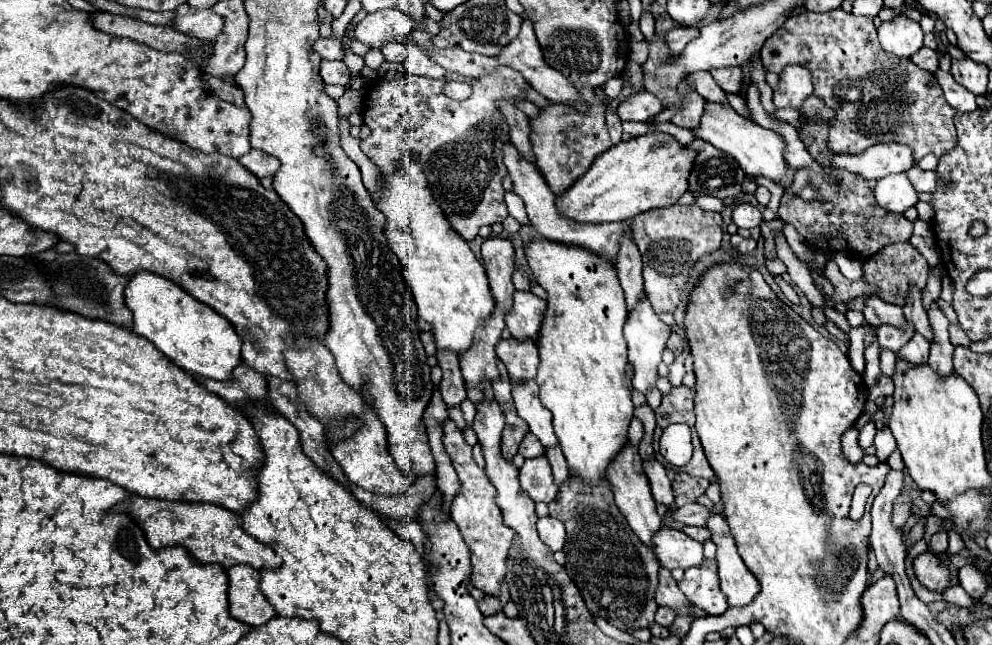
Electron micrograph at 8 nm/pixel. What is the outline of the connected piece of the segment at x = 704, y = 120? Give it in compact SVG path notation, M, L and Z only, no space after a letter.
M705 102L705 112L703 112L701 120L699 120L699 126L693 128L693 134L697 138L703 138L703 140L711 142L719 150L731 154L741 164L741 168L745 170L745 174L765 176L769 180L775 180L783 188L791 186L795 170L791 170L787 166L787 162L783 160L783 148L785 148L785 144L783 144L781 136L777 136L775 132L765 130L765 128L757 126L755 122L739 116L729 104Z

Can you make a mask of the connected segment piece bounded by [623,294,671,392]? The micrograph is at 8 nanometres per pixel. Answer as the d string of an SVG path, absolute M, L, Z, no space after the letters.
M643 294L643 298L639 298L639 304L629 312L625 328L623 328L627 346L629 346L629 362L635 368L635 376L633 376L633 388L639 392L647 392L649 386L655 386L657 380L657 364L661 362L661 352L667 346L671 328L667 324L663 324L659 320L659 316L653 312L647 296Z

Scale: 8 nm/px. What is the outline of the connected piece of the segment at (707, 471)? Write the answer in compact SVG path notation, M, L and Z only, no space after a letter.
M693 444L693 458L691 458L683 468L679 468L679 470L687 472L689 476L695 476L695 478L705 478L705 480L709 480L709 482L717 482L715 472L711 470L711 466L709 466L709 462L707 462L701 444Z

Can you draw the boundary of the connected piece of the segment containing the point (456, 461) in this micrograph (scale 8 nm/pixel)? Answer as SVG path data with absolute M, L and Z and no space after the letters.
M447 418L441 422L443 426L443 446L453 462L453 468L461 480L461 490L451 502L451 516L457 522L467 546L471 548L471 584L485 594L499 594L499 586L505 576L505 556L509 552L509 546L515 538L515 532L503 524L503 516L499 506L495 504L495 488L491 486L485 470L481 470L473 456L471 456L471 446L463 440L463 432L457 430L457 426Z

